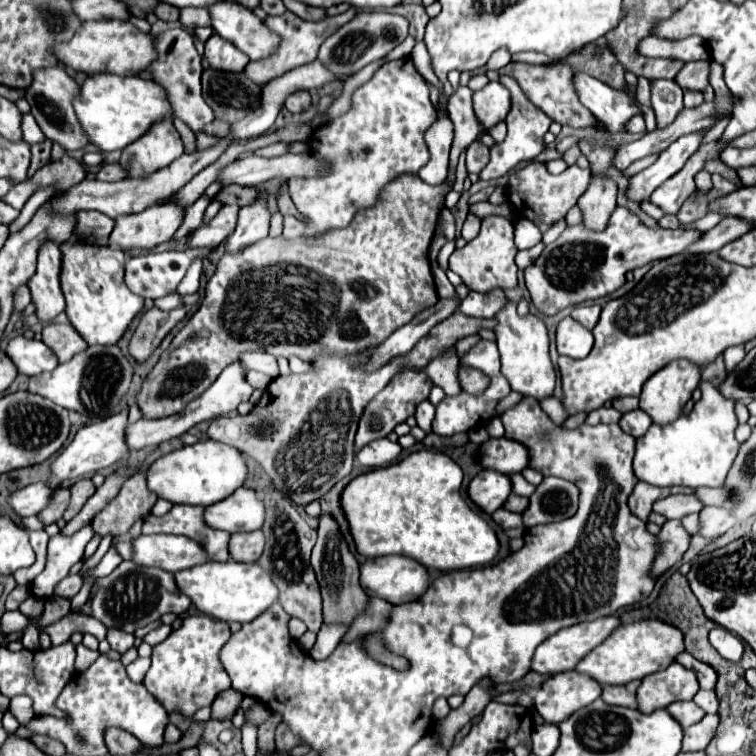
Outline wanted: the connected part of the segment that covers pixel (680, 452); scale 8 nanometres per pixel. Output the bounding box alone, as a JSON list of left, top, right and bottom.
[633,382,739,486]

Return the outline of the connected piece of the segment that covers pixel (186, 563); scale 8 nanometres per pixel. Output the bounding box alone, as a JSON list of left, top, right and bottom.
[133,534,209,572]

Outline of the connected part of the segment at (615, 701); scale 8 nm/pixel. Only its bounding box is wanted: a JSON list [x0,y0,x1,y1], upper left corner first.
[601,680,641,708]

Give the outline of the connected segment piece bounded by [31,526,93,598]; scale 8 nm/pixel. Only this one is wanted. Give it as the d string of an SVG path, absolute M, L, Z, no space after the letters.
M91 526L81 528L73 536L57 534L49 540L49 552L47 552L47 566L45 570L33 580L31 592L39 598L51 598L53 588L69 574L71 566L81 562L87 542L93 538Z

